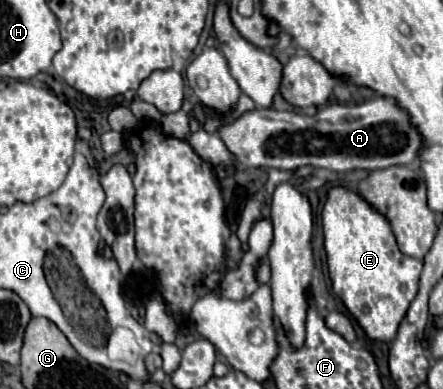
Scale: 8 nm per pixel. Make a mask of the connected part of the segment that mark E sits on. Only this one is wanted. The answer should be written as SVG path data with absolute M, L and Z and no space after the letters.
M348 187L328 191L322 207L322 231L332 289L370 339L392 341L418 293L422 261L400 253L388 219Z

